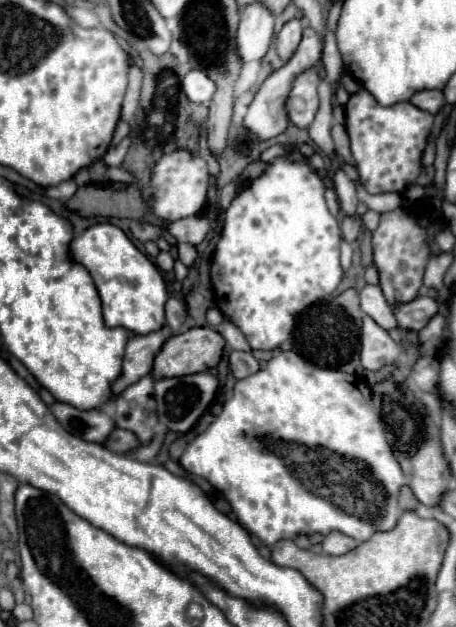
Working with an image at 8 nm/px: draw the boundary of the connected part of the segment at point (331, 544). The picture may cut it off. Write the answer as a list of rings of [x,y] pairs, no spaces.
[[[331,532],[325,536],[323,540],[323,554],[329,554],[329,556],[341,556],[341,554],[347,554],[351,552],[359,542],[341,534],[341,532]]]

